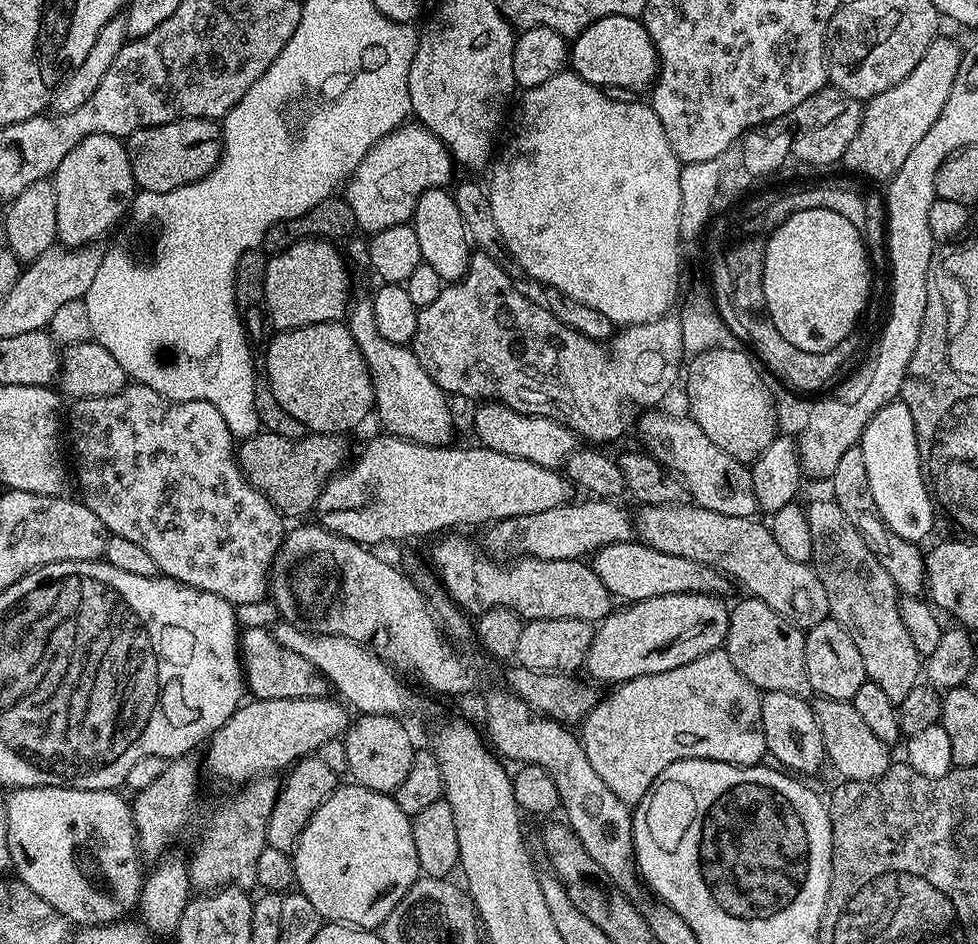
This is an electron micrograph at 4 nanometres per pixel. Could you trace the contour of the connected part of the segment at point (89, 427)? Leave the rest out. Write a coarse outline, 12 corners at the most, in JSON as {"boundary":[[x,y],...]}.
{"boundary":[[210,402],[66,416],[82,503],[170,580],[270,592],[285,517]]}

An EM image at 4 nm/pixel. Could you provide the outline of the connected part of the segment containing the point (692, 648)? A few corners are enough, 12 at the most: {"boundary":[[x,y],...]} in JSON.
{"boundary":[[662,594],[595,625],[583,671],[607,686],[717,651],[729,605]]}

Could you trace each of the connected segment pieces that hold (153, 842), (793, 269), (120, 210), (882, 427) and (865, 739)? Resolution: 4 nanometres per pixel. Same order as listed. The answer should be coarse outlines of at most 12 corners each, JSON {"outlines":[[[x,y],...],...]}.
{"outlines":[[[176,758],[131,801],[138,848],[167,853],[196,812],[200,772]],[[793,210],[764,246],[790,346],[855,330],[874,268],[851,215]],[[90,134],[52,185],[57,241],[96,244],[137,191],[125,141]],[[892,401],[862,450],[876,514],[912,543],[934,526],[913,415]],[[847,700],[811,701],[827,763],[844,780],[888,769],[889,745]]]}

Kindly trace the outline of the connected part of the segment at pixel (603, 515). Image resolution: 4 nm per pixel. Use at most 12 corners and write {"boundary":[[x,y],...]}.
{"boundary":[[584,498],[487,529],[508,558],[578,560],[632,540],[616,500]]}

